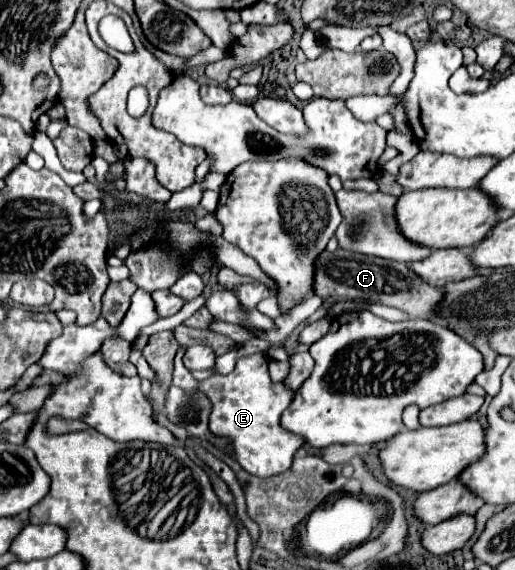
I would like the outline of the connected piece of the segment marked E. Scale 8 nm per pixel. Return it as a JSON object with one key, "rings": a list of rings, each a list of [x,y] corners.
{"rings":[[[180,346],[174,359],[172,385],[182,388],[185,393],[204,392],[217,405],[211,411],[209,429],[215,435],[233,439],[233,457],[241,467],[257,477],[271,477],[287,471],[293,463],[293,455],[303,447],[305,439],[281,427],[281,413],[291,405],[293,391],[285,383],[273,383],[269,379],[267,355],[255,353],[249,357],[239,357],[231,375],[213,375],[205,381],[197,381],[183,365],[186,347]]]}

